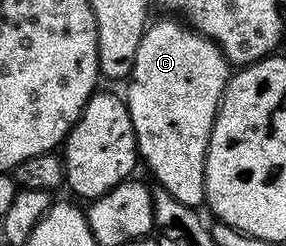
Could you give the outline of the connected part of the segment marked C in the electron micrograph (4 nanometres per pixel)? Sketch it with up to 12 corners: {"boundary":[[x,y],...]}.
{"boundary":[[152,19],[125,91],[142,163],[198,209],[229,79],[219,45]]}

